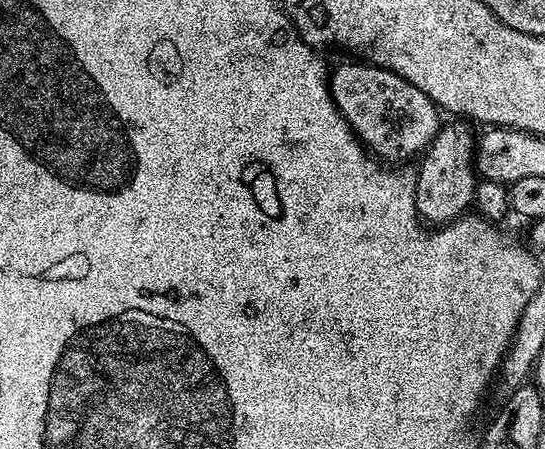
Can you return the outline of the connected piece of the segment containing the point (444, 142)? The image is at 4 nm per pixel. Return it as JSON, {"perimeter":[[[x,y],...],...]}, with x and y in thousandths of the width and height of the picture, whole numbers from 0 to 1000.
{"perimeter":[[[859,272],[817,274],[793,318],[769,350],[771,376],[761,376],[763,477],[785,503],[822,499],[853,479],[868,461],[866,443],[877,408],[870,372],[875,305],[866,303],[868,278]]]}

